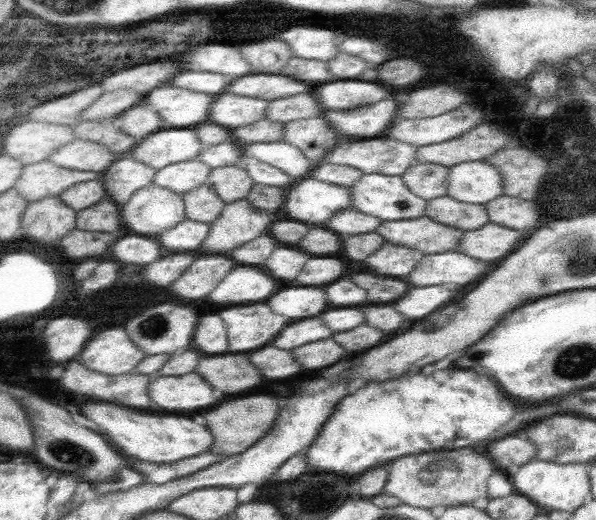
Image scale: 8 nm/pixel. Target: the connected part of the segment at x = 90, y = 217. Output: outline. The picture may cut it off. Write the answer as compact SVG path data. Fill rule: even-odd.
M108 197L81 209L75 216L75 228L84 231L112 233L120 223L118 205Z

